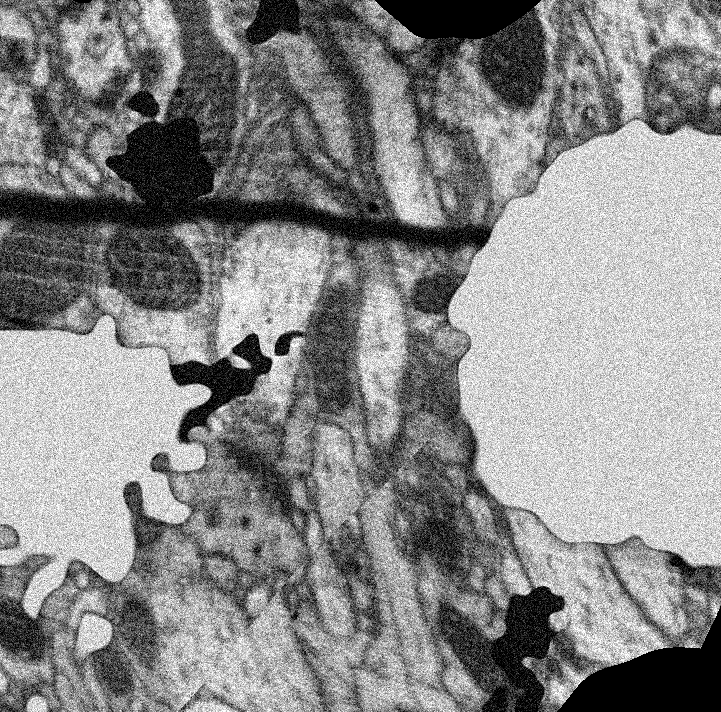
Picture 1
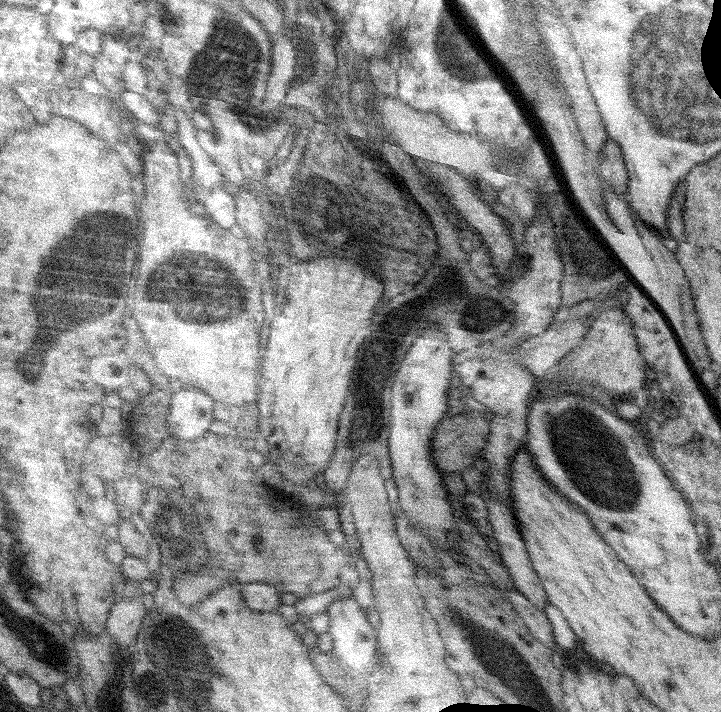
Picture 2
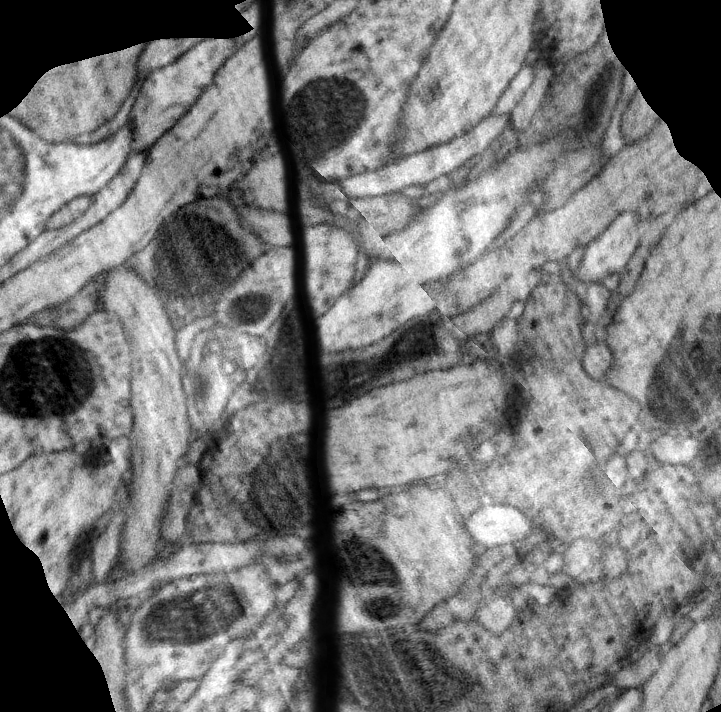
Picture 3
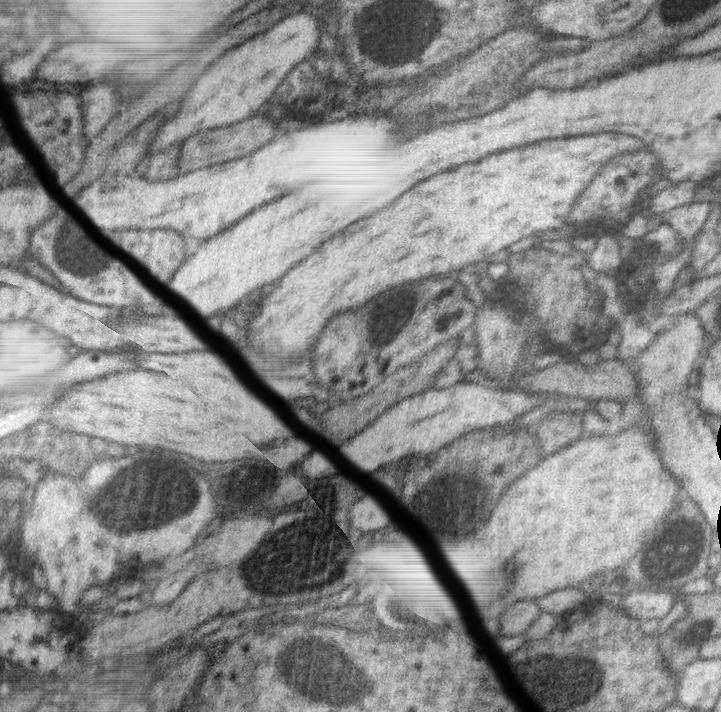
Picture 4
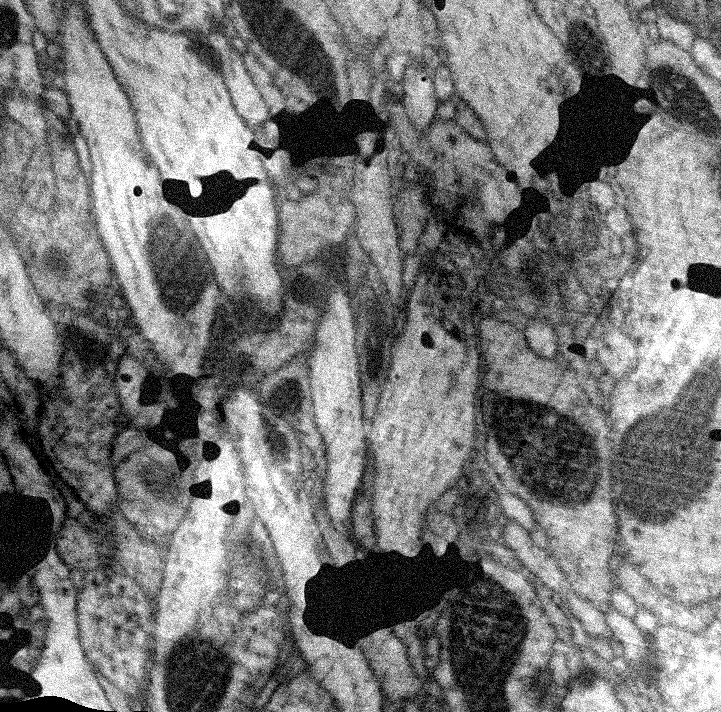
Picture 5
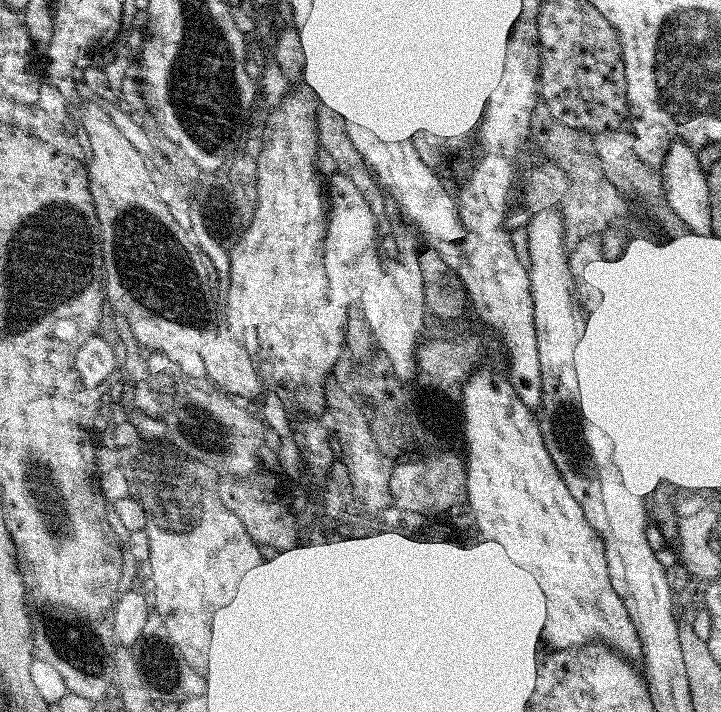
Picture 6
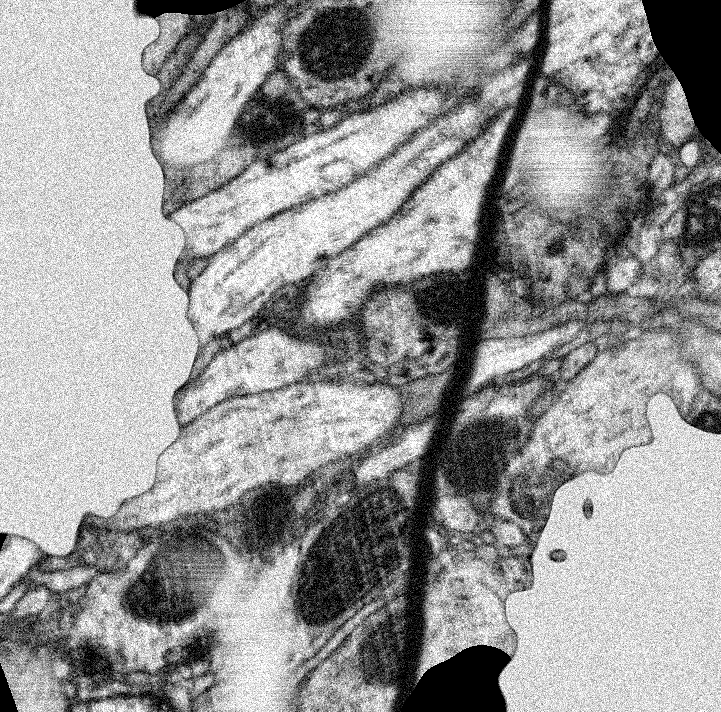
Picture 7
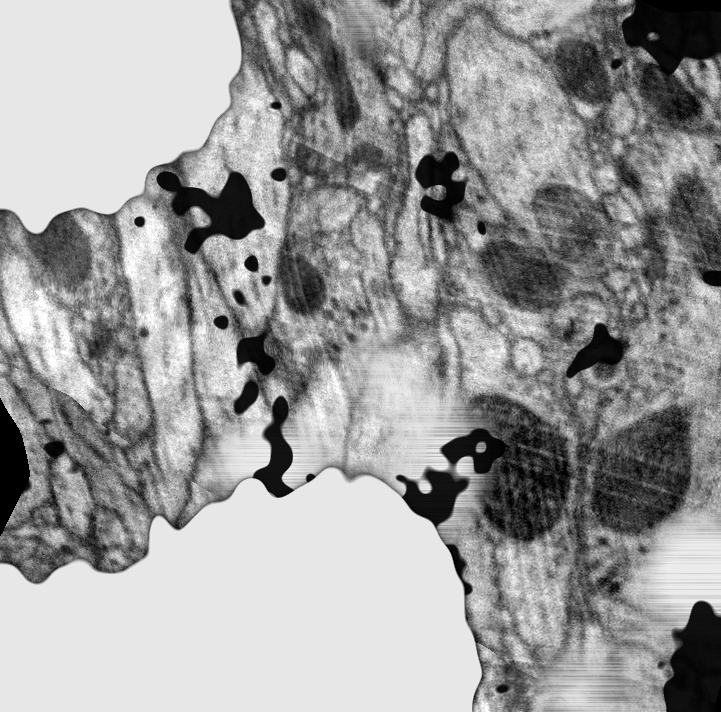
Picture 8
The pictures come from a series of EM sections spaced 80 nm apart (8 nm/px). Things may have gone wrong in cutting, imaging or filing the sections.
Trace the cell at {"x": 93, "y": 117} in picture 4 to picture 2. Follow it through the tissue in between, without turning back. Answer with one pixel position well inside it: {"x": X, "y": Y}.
{"x": 613, "y": 169}

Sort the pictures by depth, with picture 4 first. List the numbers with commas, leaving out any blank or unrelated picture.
4, 7, 8, 6, 5, 1, 2, 3

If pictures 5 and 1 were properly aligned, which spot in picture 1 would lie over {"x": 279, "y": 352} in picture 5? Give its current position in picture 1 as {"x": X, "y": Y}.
{"x": 437, "y": 337}

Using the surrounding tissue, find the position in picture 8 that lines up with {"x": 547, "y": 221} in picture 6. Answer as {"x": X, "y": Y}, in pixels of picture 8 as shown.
{"x": 174, "y": 447}

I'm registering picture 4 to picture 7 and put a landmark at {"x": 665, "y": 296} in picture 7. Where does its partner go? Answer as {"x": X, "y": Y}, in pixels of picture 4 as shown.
{"x": 669, "y": 386}

